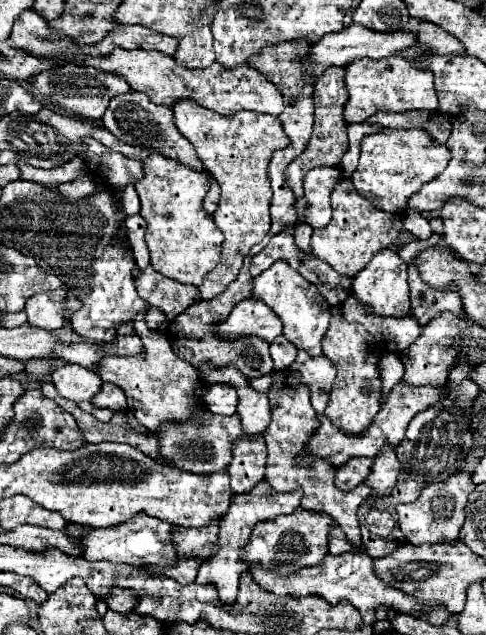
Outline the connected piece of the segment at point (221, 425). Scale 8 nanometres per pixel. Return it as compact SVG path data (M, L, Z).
M199 408L197 418L189 420L189 422L179 422L179 424L165 426L157 434L157 440L159 440L161 456L169 464L173 464L181 470L193 472L193 474L205 474L205 472L209 474L209 472L217 472L217 470L223 470L223 468L229 466L233 442L241 436L243 436L243 428L241 428L241 422L239 422L237 414L217 416L217 414L209 412L207 408Z

